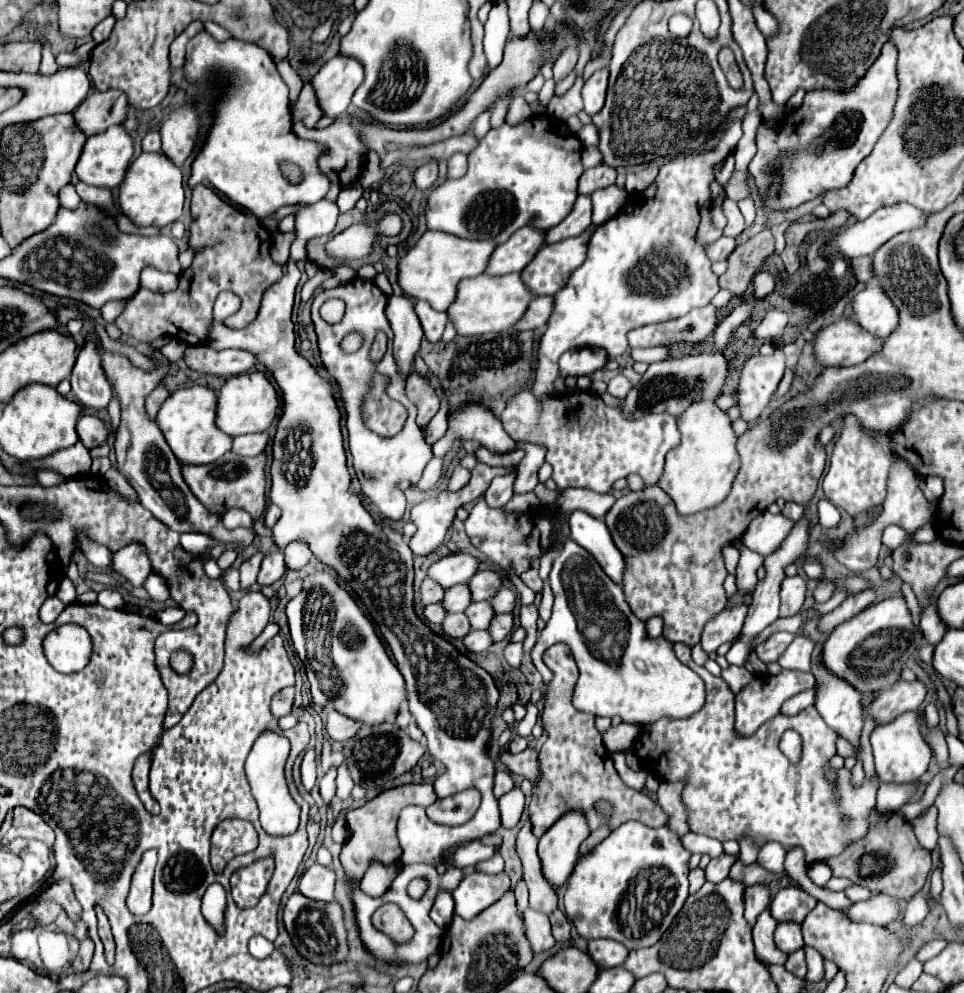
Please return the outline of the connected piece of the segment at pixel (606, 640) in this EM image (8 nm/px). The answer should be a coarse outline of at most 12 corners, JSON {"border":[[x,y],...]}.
{"border":[[569,540],[531,650],[573,650],[573,706],[627,724],[683,720],[703,680],[649,638],[621,586]]}

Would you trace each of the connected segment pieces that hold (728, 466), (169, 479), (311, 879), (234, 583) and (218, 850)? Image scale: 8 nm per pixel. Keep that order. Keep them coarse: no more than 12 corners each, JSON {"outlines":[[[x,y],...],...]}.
{"outlines":[[[715,402],[677,416],[659,486],[681,514],[719,504],[739,470]],[[97,340],[121,404],[117,470],[139,504],[175,532],[249,548],[195,500],[145,398],[171,364],[133,366]],[[313,864],[299,878],[297,892],[333,902],[335,872]],[[227,568],[221,580],[227,588],[239,588],[239,568]],[[227,818],[211,836],[217,874],[257,846],[247,820]]]}

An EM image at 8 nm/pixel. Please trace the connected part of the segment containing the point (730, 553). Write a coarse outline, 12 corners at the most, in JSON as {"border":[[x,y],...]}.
{"border":[[735,546],[723,550],[725,566],[731,576],[735,576],[735,566],[739,560],[739,550]]}

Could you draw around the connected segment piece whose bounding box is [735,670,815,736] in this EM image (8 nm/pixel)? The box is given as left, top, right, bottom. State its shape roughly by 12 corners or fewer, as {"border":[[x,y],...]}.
{"border":[[811,672],[755,676],[735,696],[735,732],[751,736],[815,686]]}

